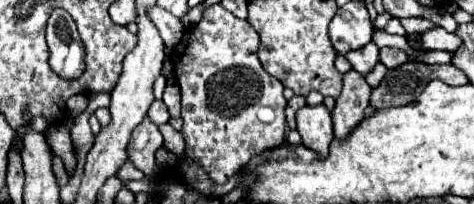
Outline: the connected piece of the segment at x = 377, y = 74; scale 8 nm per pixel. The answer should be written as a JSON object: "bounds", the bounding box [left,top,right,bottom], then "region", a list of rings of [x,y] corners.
{"bounds":[365,63,387,87],"region":[[[379,63],[371,73],[367,73],[367,75],[365,75],[365,81],[367,81],[371,87],[379,87],[381,79],[385,77],[385,73],[387,73],[387,67],[385,67],[383,63]]]}

